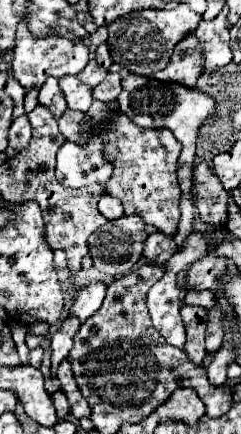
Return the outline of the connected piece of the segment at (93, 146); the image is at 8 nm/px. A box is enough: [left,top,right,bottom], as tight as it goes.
[56,132,112,188]

